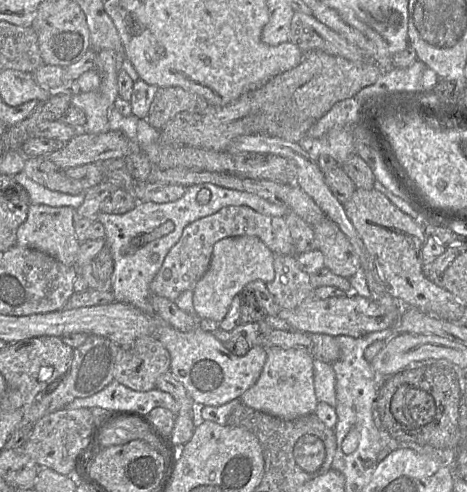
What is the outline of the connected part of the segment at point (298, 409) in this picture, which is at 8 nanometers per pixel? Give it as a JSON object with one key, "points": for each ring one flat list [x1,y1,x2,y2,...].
{"points":[[268,347,261,375,257,382,240,396,241,403,282,420,295,420,315,413,318,400,314,387,314,360,310,353,303,350]]}

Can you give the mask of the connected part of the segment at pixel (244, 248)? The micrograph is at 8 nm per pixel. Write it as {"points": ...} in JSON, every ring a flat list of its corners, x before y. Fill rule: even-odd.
{"points":[[256,236,227,237,213,245,211,260,206,273,193,289,192,302,196,314,205,325,219,325,225,318,233,298,254,280,271,282,275,277,274,253]]}

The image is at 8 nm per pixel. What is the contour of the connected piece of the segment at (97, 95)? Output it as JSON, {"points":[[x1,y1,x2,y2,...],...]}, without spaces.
{"points":[[108,49,98,52,96,71,100,76,100,86,91,92,75,91,70,105,81,109,86,122,81,132,89,134,103,133,109,130,107,111,118,97,117,77,113,52]]}

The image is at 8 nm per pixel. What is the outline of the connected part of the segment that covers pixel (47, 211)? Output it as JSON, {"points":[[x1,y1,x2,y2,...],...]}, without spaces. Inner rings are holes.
{"points":[[30,204,26,220,16,232,16,245,40,250,66,266,74,266,80,242,74,232,75,210,69,206]]}

